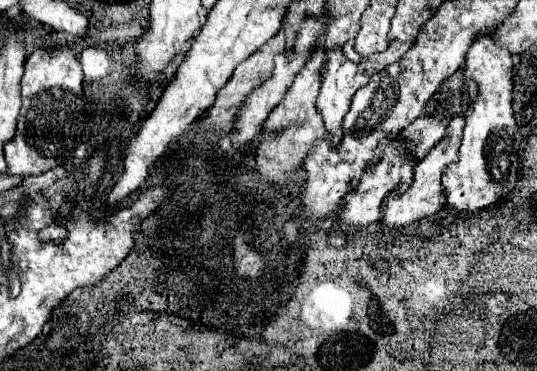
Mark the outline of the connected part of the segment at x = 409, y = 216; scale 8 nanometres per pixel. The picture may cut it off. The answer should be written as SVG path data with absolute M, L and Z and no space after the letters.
M464 112L454 116L448 124L448 134L416 164L414 168L414 182L410 184L410 188L404 194L398 194L396 198L386 202L386 208L382 212L382 222L388 228L406 228L412 226L416 220L434 216L442 206L442 174L446 170L446 166L450 162L456 162L458 156L458 148L460 148L460 138L462 138L462 130L464 130Z

